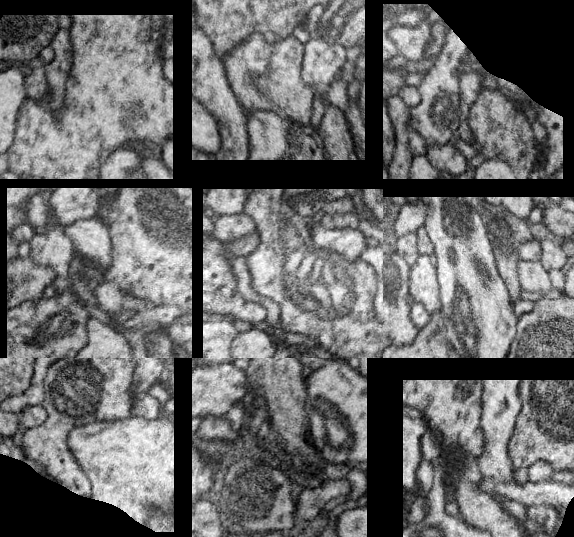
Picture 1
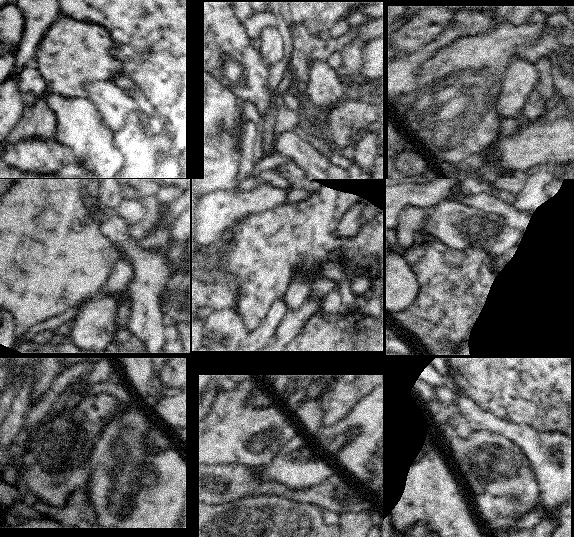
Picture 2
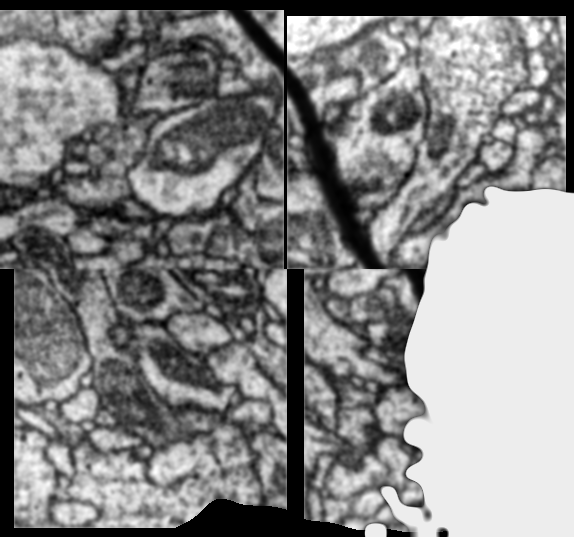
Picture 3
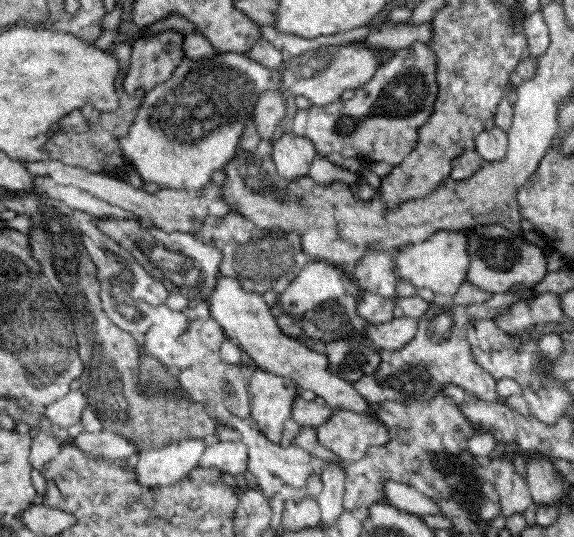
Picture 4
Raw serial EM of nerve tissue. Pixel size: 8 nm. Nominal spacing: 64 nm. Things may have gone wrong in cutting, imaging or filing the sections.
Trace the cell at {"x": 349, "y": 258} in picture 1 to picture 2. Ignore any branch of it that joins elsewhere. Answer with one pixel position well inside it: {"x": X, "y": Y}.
{"x": 520, "y": 78}

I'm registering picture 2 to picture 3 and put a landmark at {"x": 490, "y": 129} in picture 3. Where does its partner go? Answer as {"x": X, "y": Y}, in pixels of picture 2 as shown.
{"x": 246, "y": 29}

